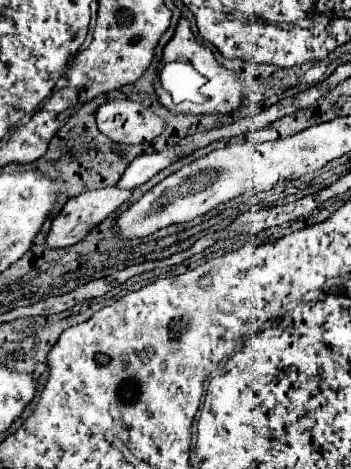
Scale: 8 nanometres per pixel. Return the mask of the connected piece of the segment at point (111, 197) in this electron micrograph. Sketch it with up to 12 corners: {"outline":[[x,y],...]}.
{"outline":[[87,190],[53,218],[45,248],[83,240],[131,196]]}

